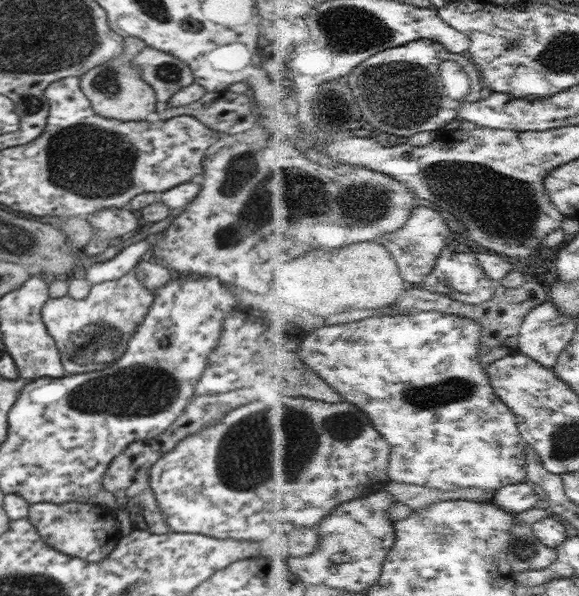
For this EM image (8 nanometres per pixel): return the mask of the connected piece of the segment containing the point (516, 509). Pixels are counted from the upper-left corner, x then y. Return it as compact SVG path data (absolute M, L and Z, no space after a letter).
M525 482L503 487L495 493L493 499L503 510L519 515L533 509L539 502L539 496L535 494L533 486Z

